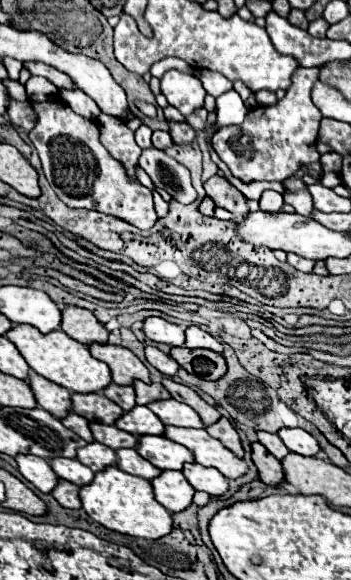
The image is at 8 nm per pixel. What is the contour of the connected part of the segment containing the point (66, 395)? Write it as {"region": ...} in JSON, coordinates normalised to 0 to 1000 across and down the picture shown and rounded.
{"region":[[[88,641],[83,666],[105,686],[105,697],[123,707],[134,707],[145,717],[157,717],[162,724],[179,724],[179,717],[191,717],[208,707],[202,676],[191,669],[134,659],[123,648],[111,648],[100,641]]]}

